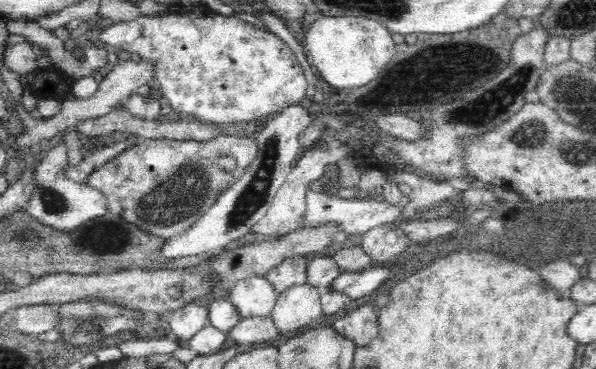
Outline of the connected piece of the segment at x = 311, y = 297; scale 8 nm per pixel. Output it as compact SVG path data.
M305 282L285 289L269 317L277 330L286 334L306 325L316 325L323 315L319 288Z

